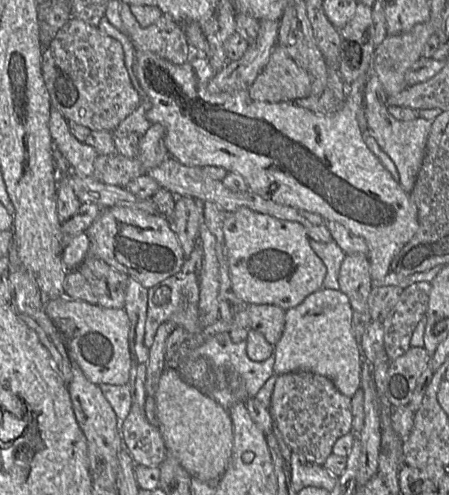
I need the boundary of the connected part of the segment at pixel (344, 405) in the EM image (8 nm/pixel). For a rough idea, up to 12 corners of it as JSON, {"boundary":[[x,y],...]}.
{"boundary":[[307,371],[276,377],[269,411],[320,466],[352,431],[350,398]]}

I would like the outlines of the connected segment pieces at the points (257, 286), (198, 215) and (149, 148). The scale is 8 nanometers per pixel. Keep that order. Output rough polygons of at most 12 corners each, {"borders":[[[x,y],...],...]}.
{"borders":[[[243,207],[222,228],[231,287],[287,310],[327,269],[300,223]],[[177,196],[168,220],[184,261],[198,245],[203,203]],[[151,124],[137,154],[98,155],[93,177],[124,187],[169,158],[164,127]]]}

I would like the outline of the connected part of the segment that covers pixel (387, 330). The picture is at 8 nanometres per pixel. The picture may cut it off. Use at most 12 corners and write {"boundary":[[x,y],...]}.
{"boundary":[[431,283],[403,289],[381,323],[390,360],[410,349]]}

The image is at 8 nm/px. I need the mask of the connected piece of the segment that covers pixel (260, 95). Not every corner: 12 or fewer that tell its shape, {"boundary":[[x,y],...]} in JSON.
{"boundary":[[277,44],[247,89],[262,102],[311,93],[309,74]]}

